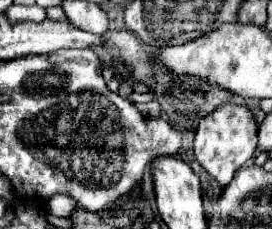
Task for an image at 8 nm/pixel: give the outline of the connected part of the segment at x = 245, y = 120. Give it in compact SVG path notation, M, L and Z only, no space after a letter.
M222 104L212 114L200 120L194 140L194 156L202 164L202 168L214 178L218 184L228 186L234 178L236 170L242 168L248 160L252 160L256 150L256 122L252 118L252 112L246 106L236 104Z

